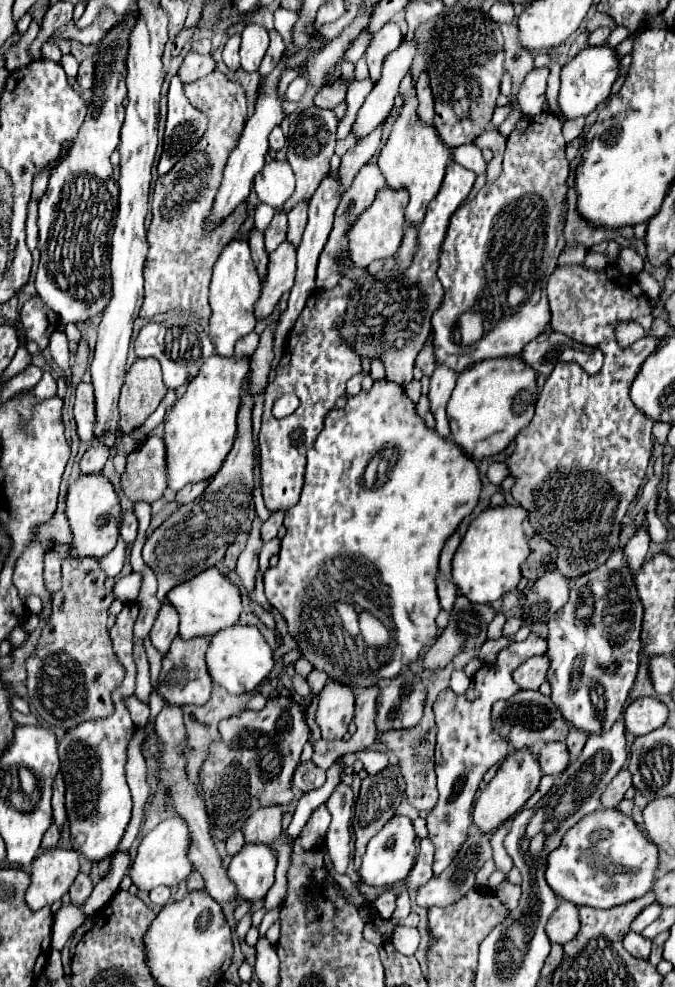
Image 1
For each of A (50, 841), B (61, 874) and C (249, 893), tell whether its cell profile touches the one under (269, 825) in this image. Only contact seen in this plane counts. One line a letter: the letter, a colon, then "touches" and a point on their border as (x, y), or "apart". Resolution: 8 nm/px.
A: apart
B: apart
C: touches (259, 842)

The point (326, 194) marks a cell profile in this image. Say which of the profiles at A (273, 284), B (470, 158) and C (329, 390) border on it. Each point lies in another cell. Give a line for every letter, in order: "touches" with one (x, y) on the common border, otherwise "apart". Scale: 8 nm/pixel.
A: touches (295, 268)
B: apart
C: touches (297, 318)

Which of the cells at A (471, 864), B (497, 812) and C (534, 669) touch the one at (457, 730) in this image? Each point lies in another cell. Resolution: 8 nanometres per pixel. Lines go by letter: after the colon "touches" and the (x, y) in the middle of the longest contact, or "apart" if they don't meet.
A: touches (457, 852)
B: touches (472, 806)
C: touches (520, 665)

